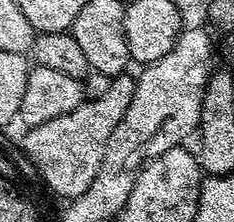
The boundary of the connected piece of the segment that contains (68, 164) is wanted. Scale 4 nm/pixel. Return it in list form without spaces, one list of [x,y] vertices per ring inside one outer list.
[[[126,73],[113,76],[104,97],[86,99],[76,109],[72,109],[72,113],[64,113],[64,117],[52,117],[52,121],[44,121],[44,125],[36,125],[25,132],[22,147],[27,157],[34,162],[47,189],[55,191],[62,201],[80,197],[80,193],[92,185],[96,173],[100,173],[100,161],[104,161],[108,137],[112,137],[112,129],[116,129],[120,117],[124,117],[132,101],[135,80],[128,76]]]

